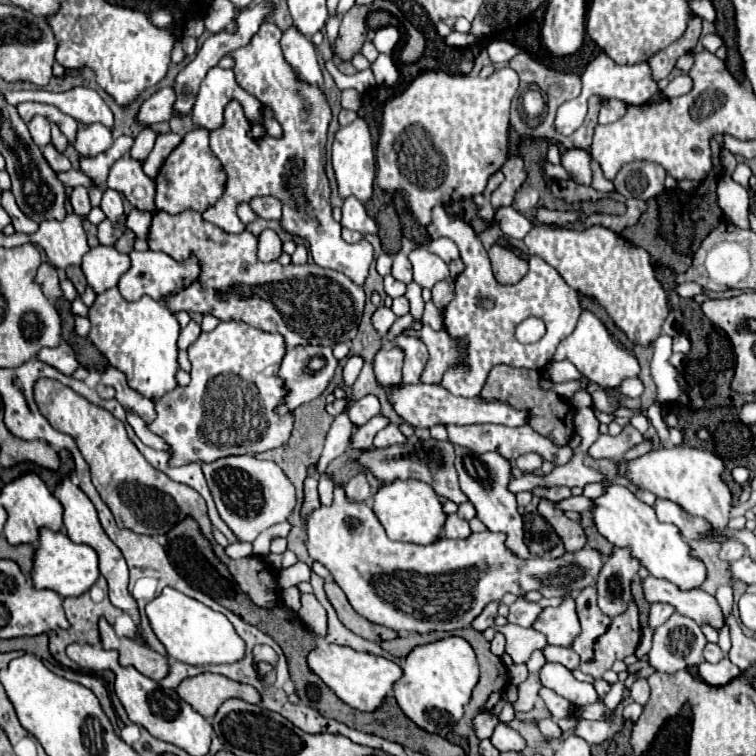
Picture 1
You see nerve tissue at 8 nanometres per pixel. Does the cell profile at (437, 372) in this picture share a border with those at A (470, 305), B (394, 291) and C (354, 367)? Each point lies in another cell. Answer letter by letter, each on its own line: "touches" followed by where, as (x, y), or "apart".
A: touches (464, 356)
B: apart
C: apart

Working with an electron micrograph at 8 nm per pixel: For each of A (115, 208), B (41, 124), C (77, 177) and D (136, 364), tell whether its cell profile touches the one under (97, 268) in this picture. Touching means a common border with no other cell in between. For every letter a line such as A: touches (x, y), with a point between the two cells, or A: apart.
A: apart
B: apart
C: apart
D: touches (107, 289)

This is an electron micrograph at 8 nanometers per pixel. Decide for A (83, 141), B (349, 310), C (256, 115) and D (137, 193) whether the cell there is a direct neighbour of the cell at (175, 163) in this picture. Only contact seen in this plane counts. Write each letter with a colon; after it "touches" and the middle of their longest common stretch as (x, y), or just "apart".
A: apart
B: touches (178, 212)
C: touches (203, 127)
D: touches (154, 195)

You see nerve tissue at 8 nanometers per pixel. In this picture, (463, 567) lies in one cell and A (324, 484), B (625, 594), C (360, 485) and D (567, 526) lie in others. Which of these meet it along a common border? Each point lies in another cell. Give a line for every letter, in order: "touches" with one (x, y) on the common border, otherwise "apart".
A: touches (332, 499)
B: touches (599, 571)
C: touches (354, 500)
D: touches (576, 550)

